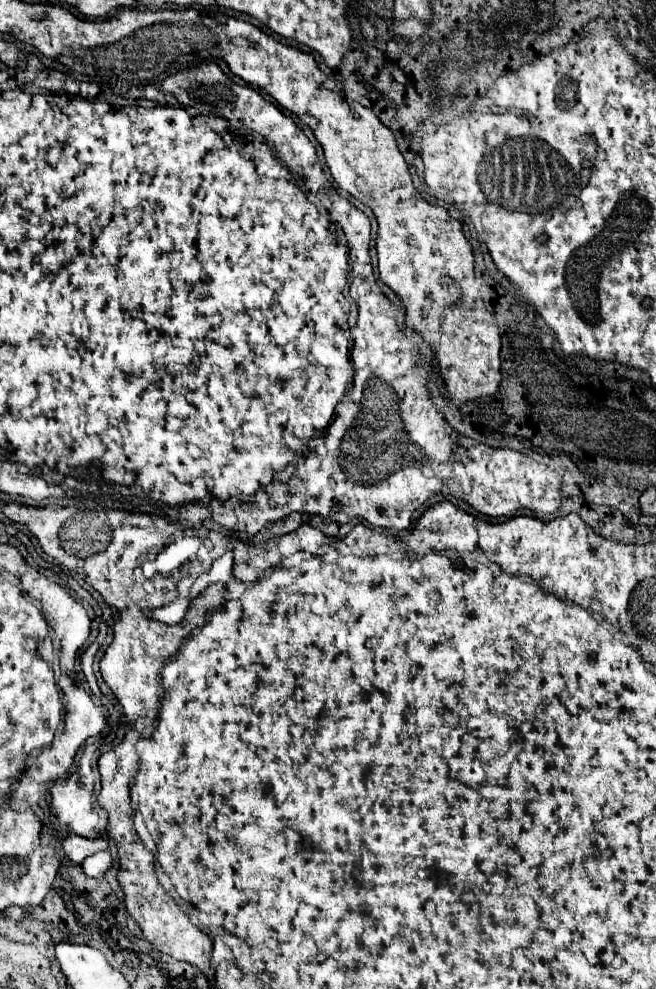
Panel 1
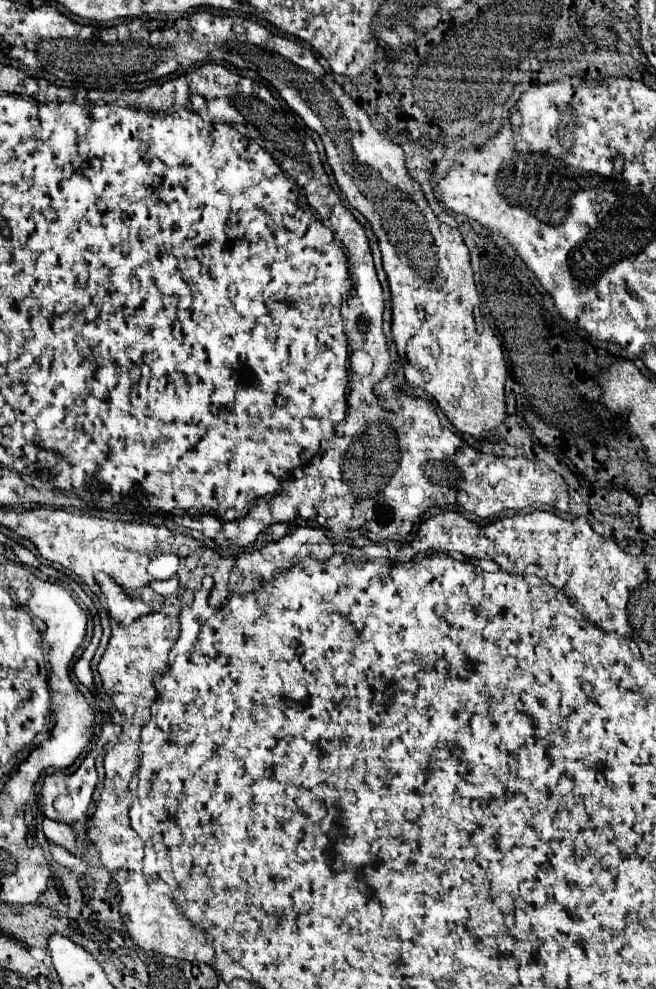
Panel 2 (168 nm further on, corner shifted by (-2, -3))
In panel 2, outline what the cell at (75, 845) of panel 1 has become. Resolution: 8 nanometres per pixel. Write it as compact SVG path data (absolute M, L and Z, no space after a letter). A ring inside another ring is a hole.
M44 819L42 821L42 829L44 829L44 835L48 841L52 843L58 843L62 847L66 847L70 853L80 853L78 851L78 845L76 845L76 837L74 837L74 831L70 825L66 823L56 823L52 819Z

